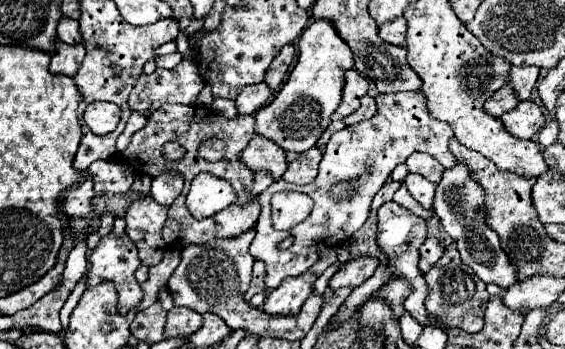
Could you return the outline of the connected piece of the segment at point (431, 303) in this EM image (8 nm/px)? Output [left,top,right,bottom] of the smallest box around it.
[425,243,489,333]

